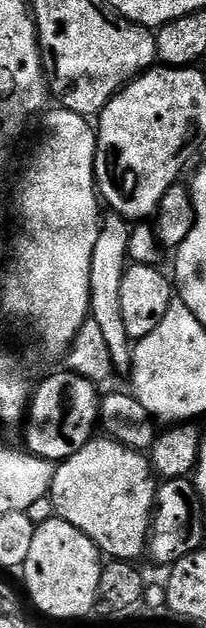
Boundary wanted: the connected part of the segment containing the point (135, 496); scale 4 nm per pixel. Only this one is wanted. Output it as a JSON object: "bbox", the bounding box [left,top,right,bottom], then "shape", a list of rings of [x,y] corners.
{"bbox":[48,440,159,563],"shape":[[[101,440],[87,442],[55,468],[48,496],[55,514],[84,531],[107,558],[134,563],[148,549],[159,482],[145,452],[124,447],[119,441]]]}

